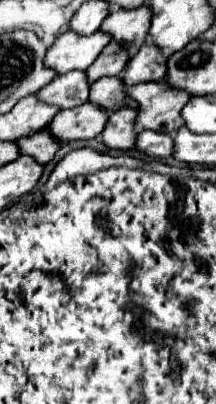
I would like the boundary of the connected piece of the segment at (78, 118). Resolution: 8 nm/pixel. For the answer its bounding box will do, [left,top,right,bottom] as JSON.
[49,103,107,143]

